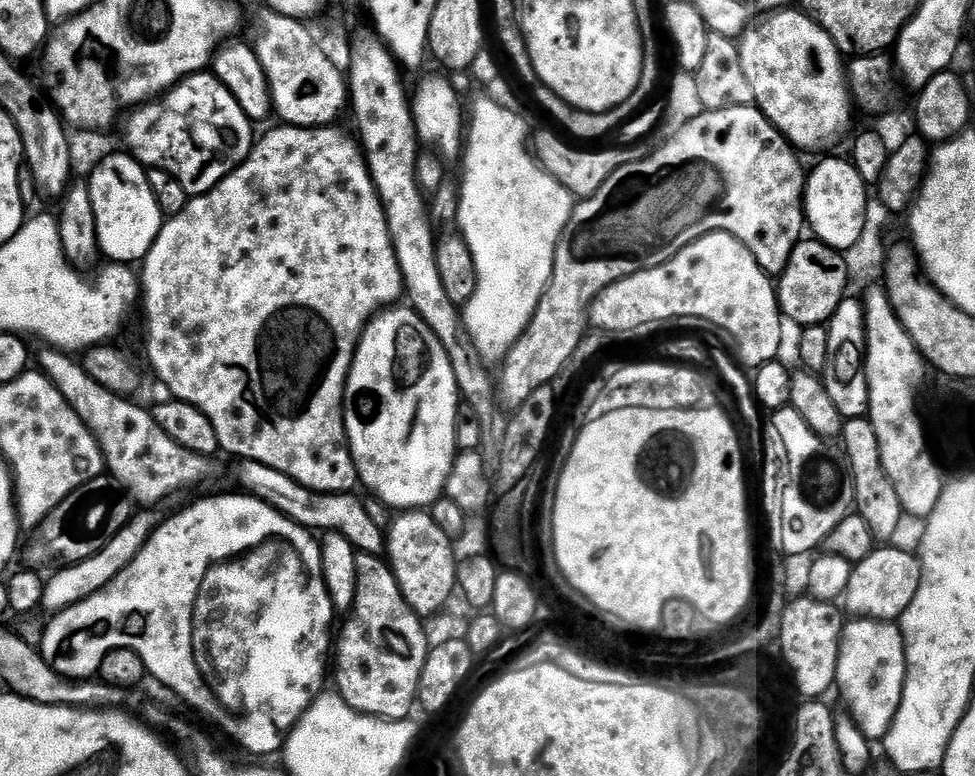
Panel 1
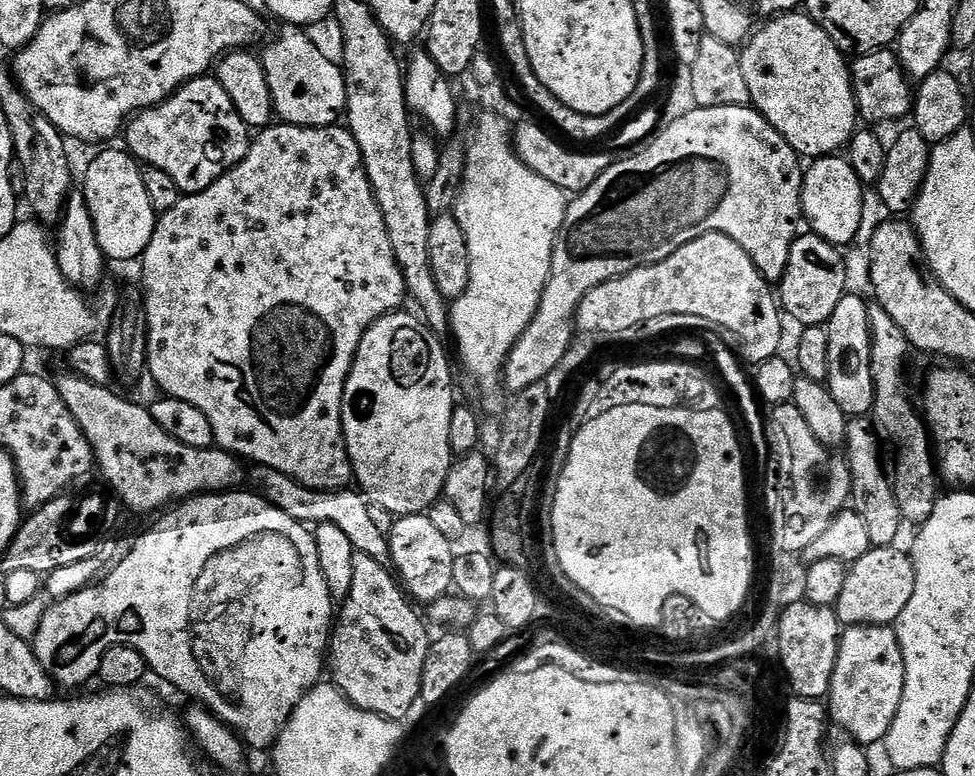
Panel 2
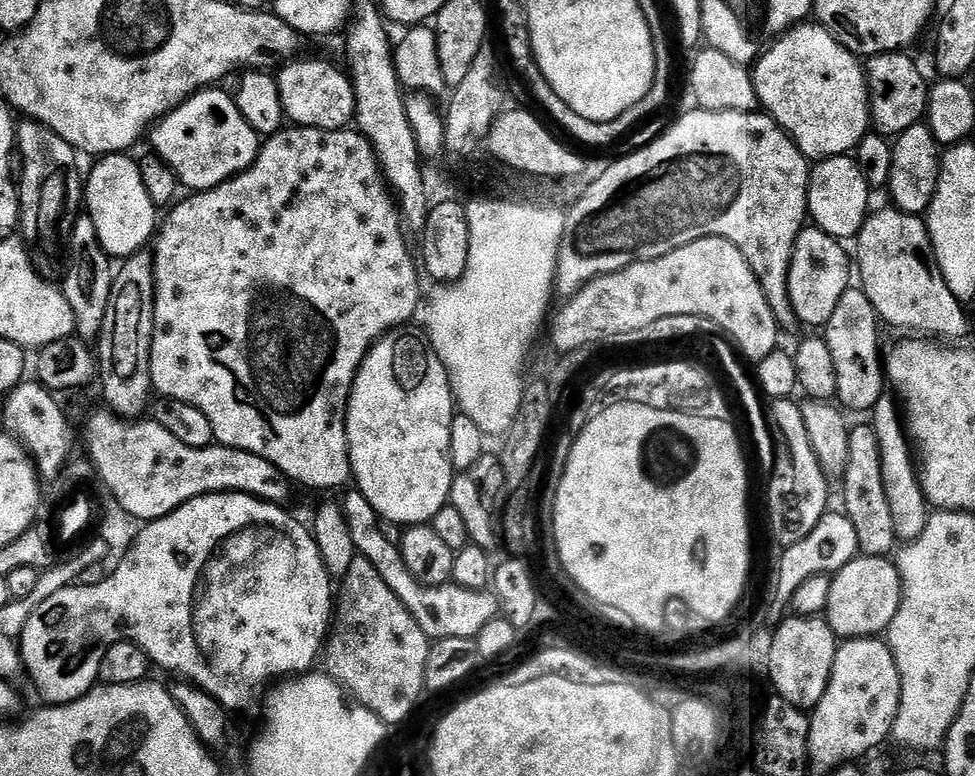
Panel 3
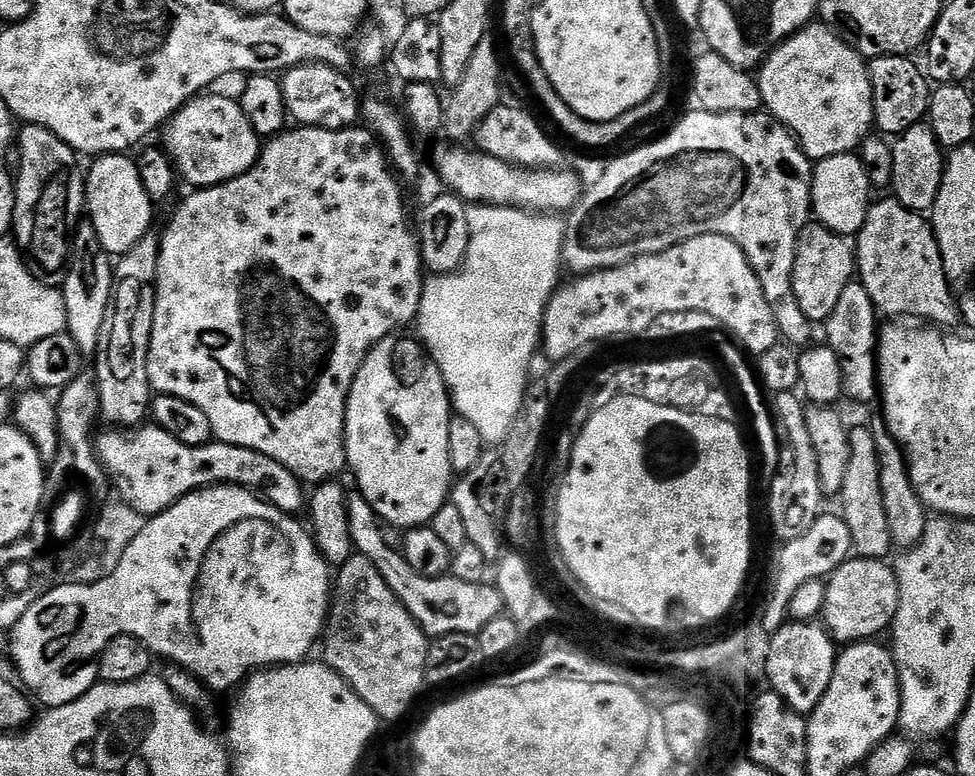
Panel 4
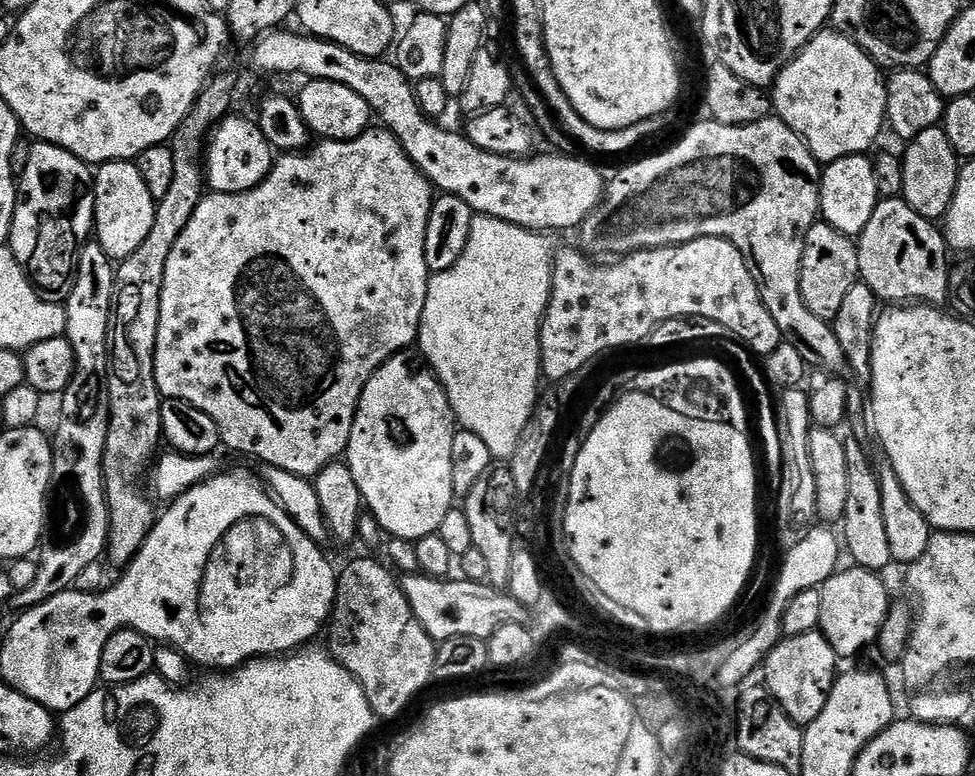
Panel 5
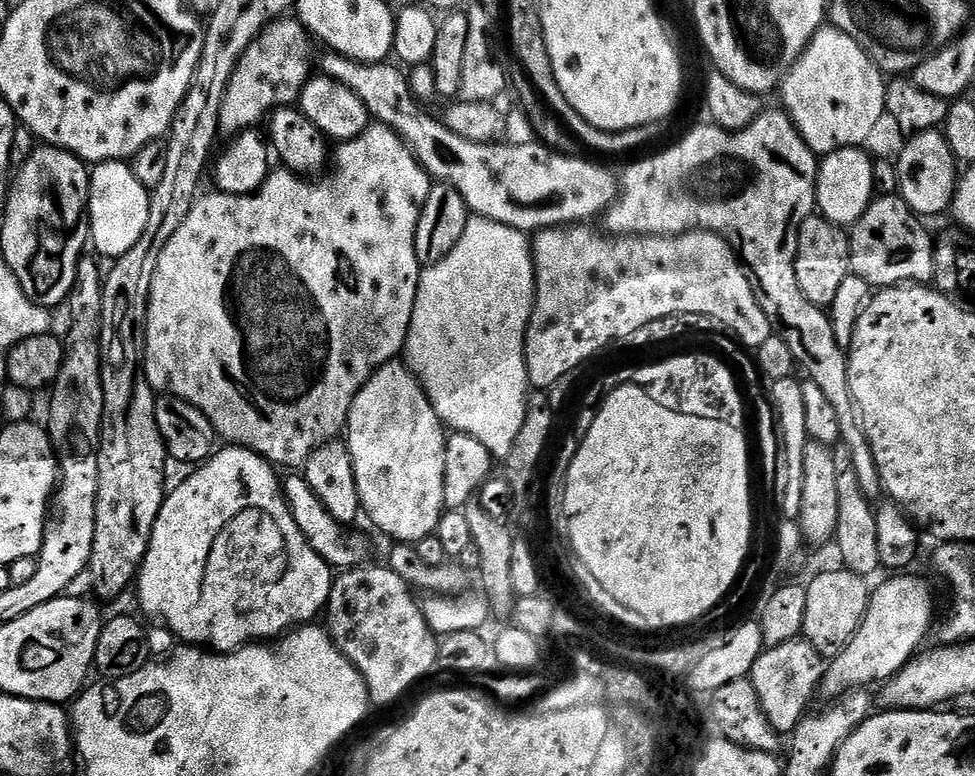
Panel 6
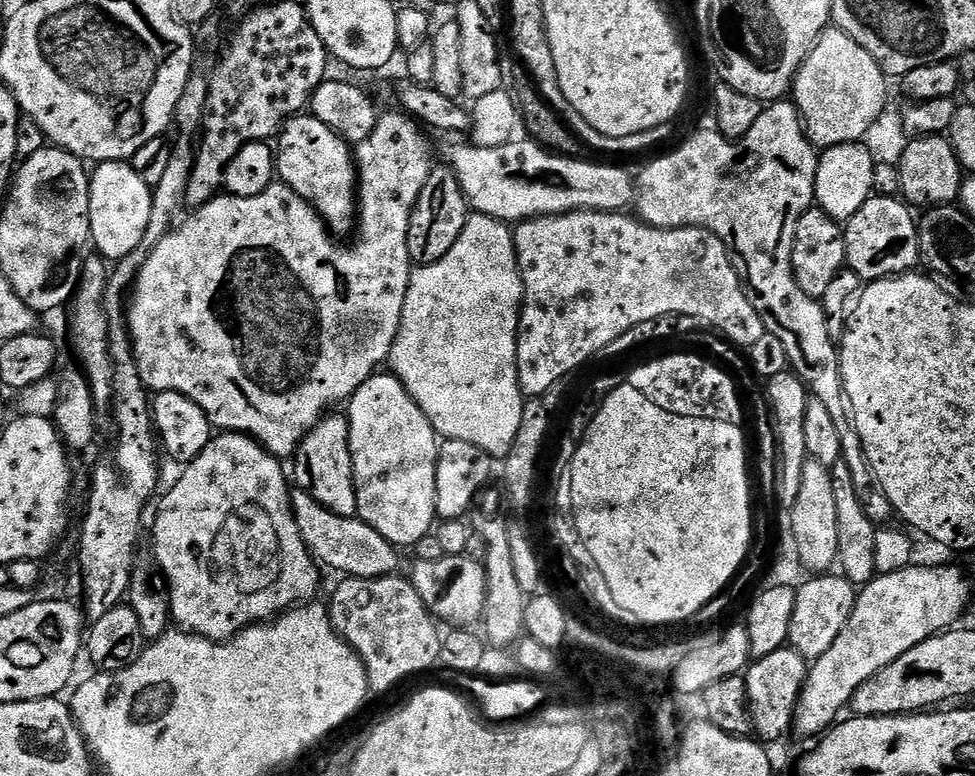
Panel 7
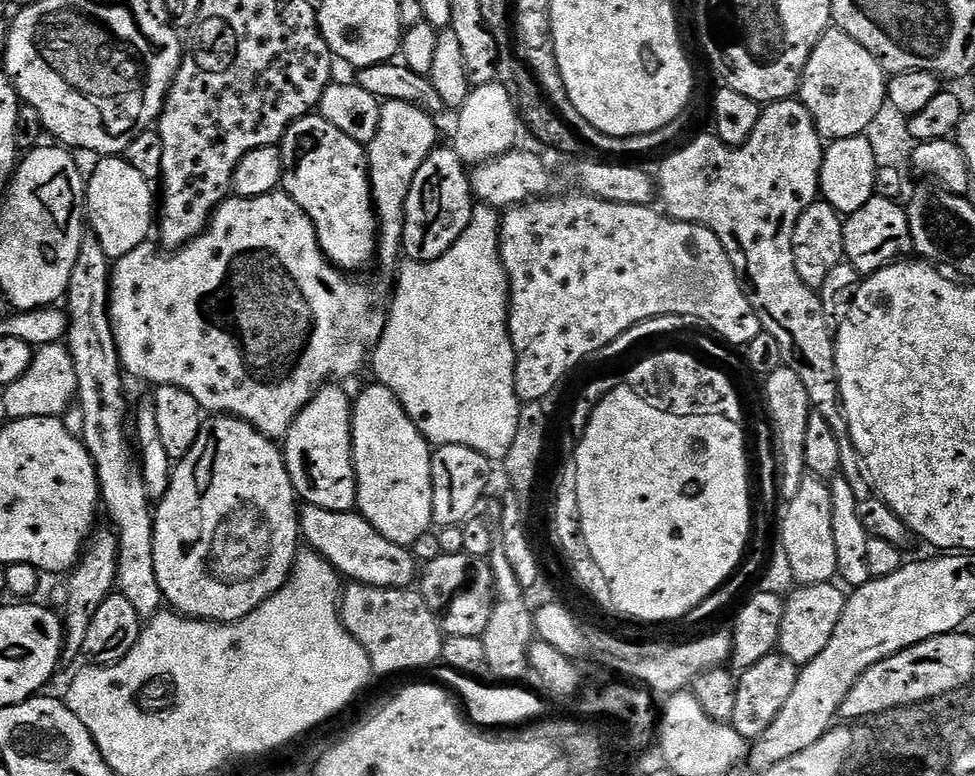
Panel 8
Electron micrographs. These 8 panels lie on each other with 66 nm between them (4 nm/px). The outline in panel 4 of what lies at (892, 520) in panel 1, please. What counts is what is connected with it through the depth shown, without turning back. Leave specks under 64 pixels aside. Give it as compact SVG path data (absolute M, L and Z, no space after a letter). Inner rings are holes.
M853 427L848 433L850 462L846 466L846 482L838 497L839 515L843 517L850 538L852 552L861 560L884 560L894 552L890 522L886 522L886 509L882 507L882 486L878 482L878 452L874 450L872 428Z

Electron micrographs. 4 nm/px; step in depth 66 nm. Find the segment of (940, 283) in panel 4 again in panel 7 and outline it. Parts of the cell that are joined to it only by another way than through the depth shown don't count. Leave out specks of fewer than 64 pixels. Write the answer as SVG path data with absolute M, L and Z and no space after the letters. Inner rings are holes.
M871 195L858 210L843 225L844 245L846 246L846 264L851 271L860 275L861 281L871 282L881 280L887 276L902 276L917 267L922 249L920 246L920 230L917 217L912 217L913 209L903 199L894 196Z

